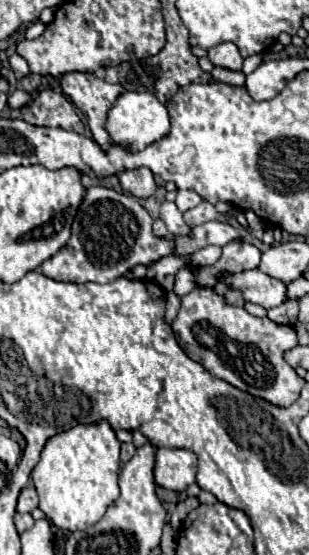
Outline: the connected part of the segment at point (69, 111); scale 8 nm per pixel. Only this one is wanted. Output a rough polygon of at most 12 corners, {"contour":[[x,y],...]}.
{"contour":[[42,90],[18,116],[34,126],[84,134],[74,104],[62,92]]}

